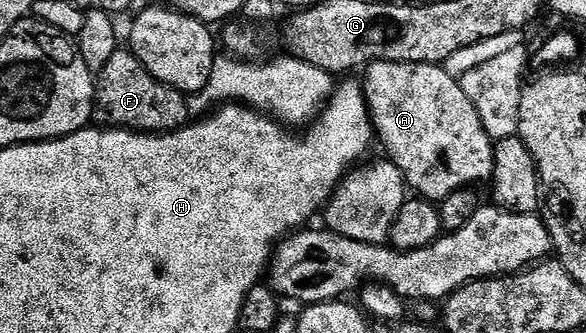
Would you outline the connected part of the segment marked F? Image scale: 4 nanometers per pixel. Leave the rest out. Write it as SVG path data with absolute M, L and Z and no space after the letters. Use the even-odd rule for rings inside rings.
M116 50L114 57L106 61L106 69L95 76L94 82L94 119L97 124L141 133L167 133L189 122L186 96L153 77L131 50Z

